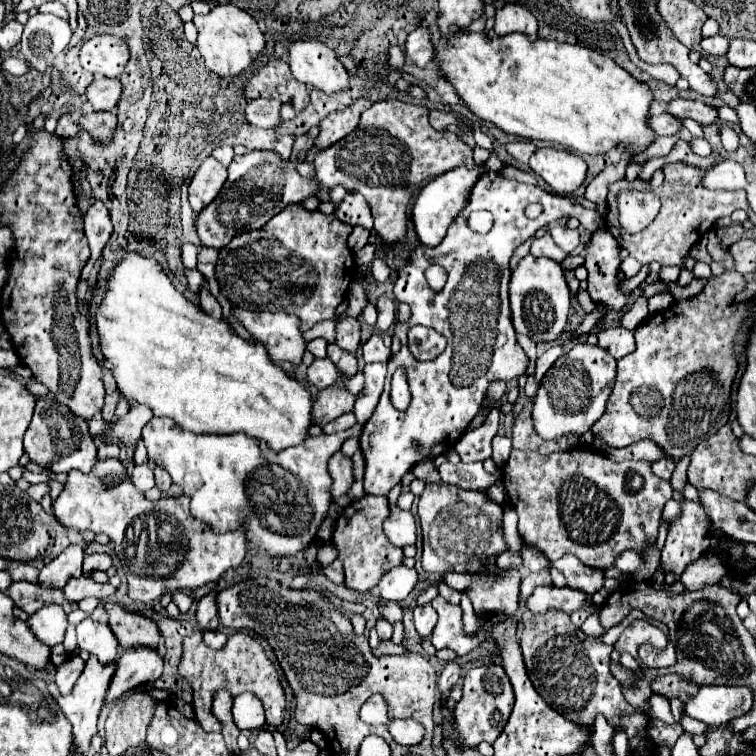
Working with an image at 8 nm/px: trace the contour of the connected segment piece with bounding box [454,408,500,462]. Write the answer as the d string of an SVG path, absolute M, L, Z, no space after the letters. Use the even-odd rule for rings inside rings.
M494 408L480 428L466 430L462 434L462 438L454 446L454 450L460 454L462 462L482 462L482 460L490 458L490 454L492 454L490 444L498 432L498 416L500 416L500 408Z

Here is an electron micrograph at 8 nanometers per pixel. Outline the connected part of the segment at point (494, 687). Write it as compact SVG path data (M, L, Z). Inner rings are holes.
M488 664L488 666L476 666L470 668L464 686L462 686L462 698L454 708L454 724L456 724L456 736L464 748L474 748L480 742L494 742L500 732L504 730L510 712L514 706L514 690L512 684L500 664Z

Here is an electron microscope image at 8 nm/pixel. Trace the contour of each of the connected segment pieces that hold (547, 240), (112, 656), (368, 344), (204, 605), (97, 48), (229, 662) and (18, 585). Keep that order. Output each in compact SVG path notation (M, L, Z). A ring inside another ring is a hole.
M546 232L542 238L534 238L532 242L532 248L530 248L530 254L532 256L546 256L546 258L552 258L554 262L562 262L566 258L566 252L562 252L556 242L552 240L552 236Z
M84 618L78 626L78 648L98 656L98 660L102 664L108 662L116 662L118 652L120 652L120 644L116 642L116 636L112 634L108 624L96 622L92 618Z
M372 334L364 342L362 350L364 350L364 360L366 362L388 362L388 358L390 358L390 348L384 346L380 334Z
M208 594L198 602L196 620L204 630L218 630L218 618L216 618L216 594Z
M92 36L80 48L82 68L98 78L120 78L126 62L128 46L118 36Z
M196 630L192 636L184 640L184 654L180 662L180 674L192 684L194 690L194 712L198 724L208 732L220 732L222 722L212 712L212 700L218 690L228 690L232 698L236 698L240 692L254 692L266 710L266 724L268 726L280 726L284 722L284 710L286 710L286 698L280 684L278 670L274 668L272 660L268 658L266 650L258 644L258 640L252 634L246 632L234 632L228 636L228 642L220 650L212 650L202 642L202 632Z
M14 582L10 586L10 598L14 600L14 604L18 608L22 608L28 614L34 614L42 606L48 606L48 604L60 604L62 608L66 608L66 612L78 610L78 604L70 602L62 590L42 588L38 584L30 584L30 582Z

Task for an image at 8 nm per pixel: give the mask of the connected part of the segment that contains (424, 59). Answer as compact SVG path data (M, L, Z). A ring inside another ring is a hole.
M420 26L414 32L410 32L410 36L406 40L404 54L420 68L428 68L434 62L436 48L434 48L434 42L430 38L430 30L426 26Z

